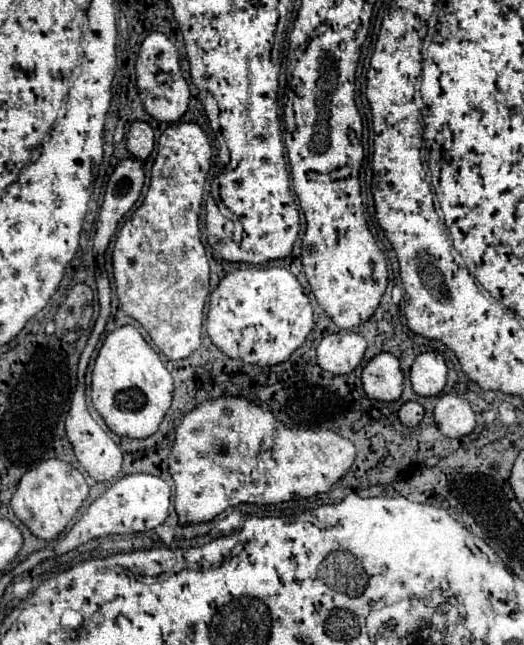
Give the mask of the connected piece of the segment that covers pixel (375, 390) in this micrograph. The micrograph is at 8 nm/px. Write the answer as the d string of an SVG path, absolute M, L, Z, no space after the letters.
M380 352L362 370L362 386L368 398L392 402L402 394L402 370L390 352Z

